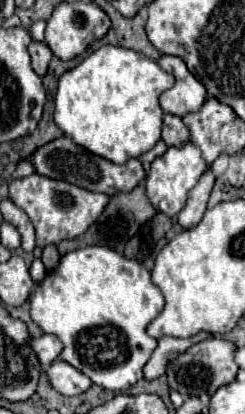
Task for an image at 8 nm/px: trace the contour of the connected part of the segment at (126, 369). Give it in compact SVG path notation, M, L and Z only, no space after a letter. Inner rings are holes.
M86 246L68 252L66 256L62 256L60 264L46 276L46 280L38 284L38 288L34 288L30 304L32 320L44 332L54 334L58 340L62 340L64 350L60 358L84 372L94 384L106 390L124 392L144 378L142 368L146 366L158 344L156 338L148 336L146 326L162 310L164 296L162 292L158 292L158 288L154 288L150 272L140 262L128 260L126 256L120 256L114 250L102 246Z

